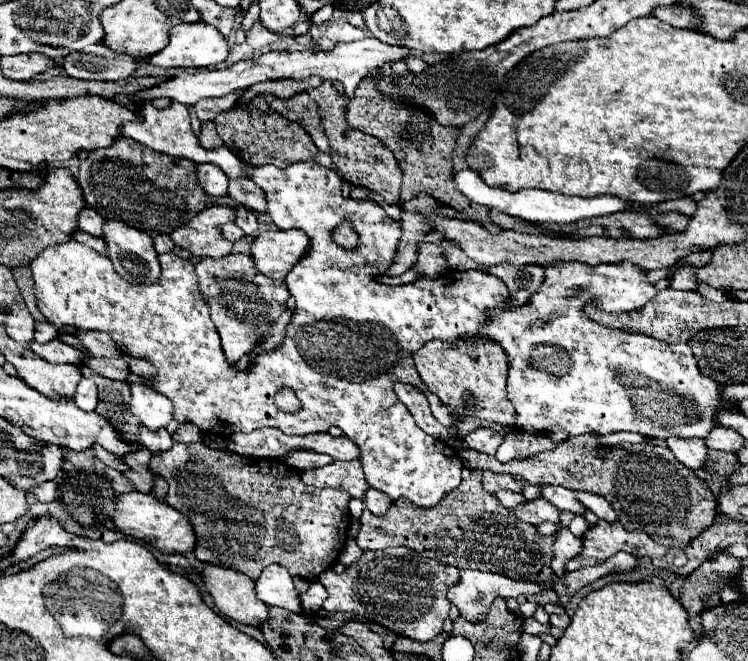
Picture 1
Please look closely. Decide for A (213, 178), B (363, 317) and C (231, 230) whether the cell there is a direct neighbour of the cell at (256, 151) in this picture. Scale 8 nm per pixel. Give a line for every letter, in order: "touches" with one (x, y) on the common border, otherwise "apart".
A: apart
B: touches (264, 164)
C: apart

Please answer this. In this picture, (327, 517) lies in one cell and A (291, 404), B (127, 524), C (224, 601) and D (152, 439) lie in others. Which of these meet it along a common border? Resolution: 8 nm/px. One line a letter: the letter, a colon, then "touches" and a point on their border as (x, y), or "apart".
A: apart
B: touches (188, 521)
C: touches (230, 568)
D: touches (165, 450)

